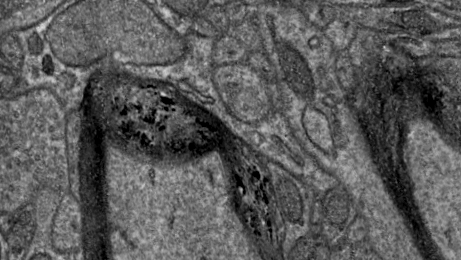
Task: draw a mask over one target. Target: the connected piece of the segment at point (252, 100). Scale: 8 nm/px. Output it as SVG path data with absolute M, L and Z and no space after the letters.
M245 62L215 67L214 84L229 111L246 123L257 123L272 111L267 81Z

